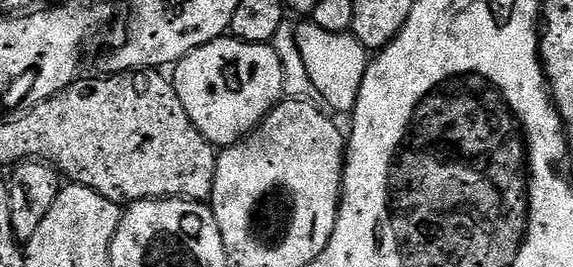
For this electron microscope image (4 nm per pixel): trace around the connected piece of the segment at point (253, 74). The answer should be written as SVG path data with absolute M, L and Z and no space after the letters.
M221 37L182 57L173 71L176 72L170 75L172 87L178 93L178 101L182 101L182 109L186 109L198 133L202 133L202 137L206 137L206 141L217 149L233 147L252 134L264 122L268 112L281 102L284 94L282 61L278 61L278 53L274 53L267 43L243 43L241 39Z

